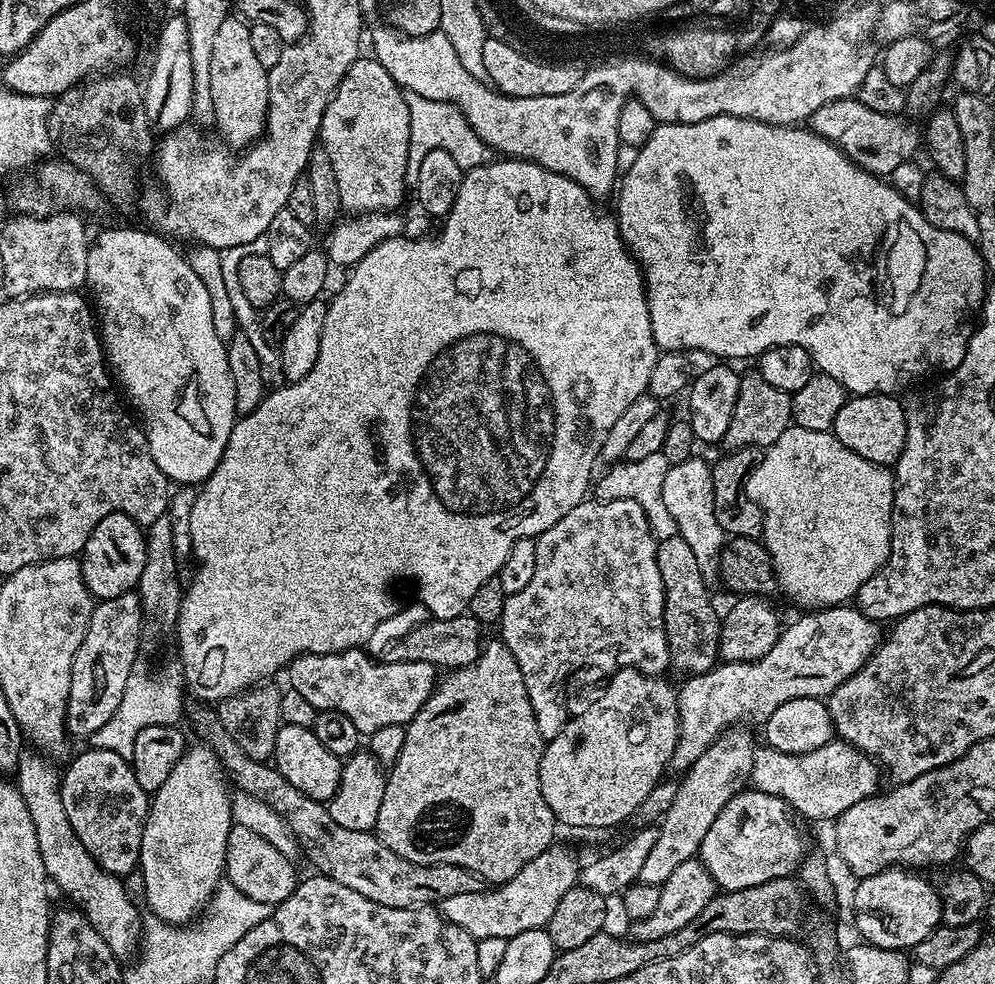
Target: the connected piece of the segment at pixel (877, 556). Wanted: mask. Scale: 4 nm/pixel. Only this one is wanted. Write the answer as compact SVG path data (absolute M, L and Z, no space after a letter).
M789 426L778 442L764 449L762 462L746 482L746 494L764 515L762 543L772 559L779 591L784 591L800 610L847 605L862 582L870 582L890 554L895 493L893 473L885 465L854 454L833 432Z

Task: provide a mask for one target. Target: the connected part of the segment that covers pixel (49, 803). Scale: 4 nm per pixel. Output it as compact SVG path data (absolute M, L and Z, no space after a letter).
M21 751L14 783L26 802L26 810L30 810L30 822L34 822L34 834L38 834L38 850L42 854L44 872L55 887L57 884L72 899L69 901L83 912L90 926L102 934L106 946L110 946L117 958L131 957L142 939L142 919L124 890L125 881L102 870L96 857L82 846L70 826L70 818L66 818L66 806L62 806L61 769L43 752L31 751Z

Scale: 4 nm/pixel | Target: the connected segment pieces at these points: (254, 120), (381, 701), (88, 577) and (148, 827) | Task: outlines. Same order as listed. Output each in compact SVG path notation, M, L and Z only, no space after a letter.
M243 19L224 20L218 35L214 37L210 61L210 98L214 98L211 119L229 149L247 149L264 135L264 123L268 120L268 69L258 62L250 43L250 27Z
M360 648L334 654L302 654L288 665L287 683L319 711L338 710L338 714L346 714L362 734L382 730L382 726L406 726L430 698L438 683L438 669L430 662L383 663L371 660Z
M125 512L106 514L106 518L94 526L84 551L78 557L84 585L93 598L97 601L118 598L139 585L142 570L146 567L145 535L145 529Z
M205 744L192 745L175 764L170 777L153 793L149 803L147 821L144 823L140 862L144 894L149 908L157 919L177 926L187 925L205 908L223 877L226 842L232 822L230 788L217 756Z

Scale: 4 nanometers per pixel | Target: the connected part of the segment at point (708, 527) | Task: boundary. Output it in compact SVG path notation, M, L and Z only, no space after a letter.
M693 458L671 465L666 482L662 482L662 502L666 502L666 510L670 510L670 518L674 518L677 533L686 538L690 550L694 550L702 578L705 582L715 581L720 570L720 551L725 546L726 534L722 526L718 526L718 518L714 518L714 482L709 461Z

